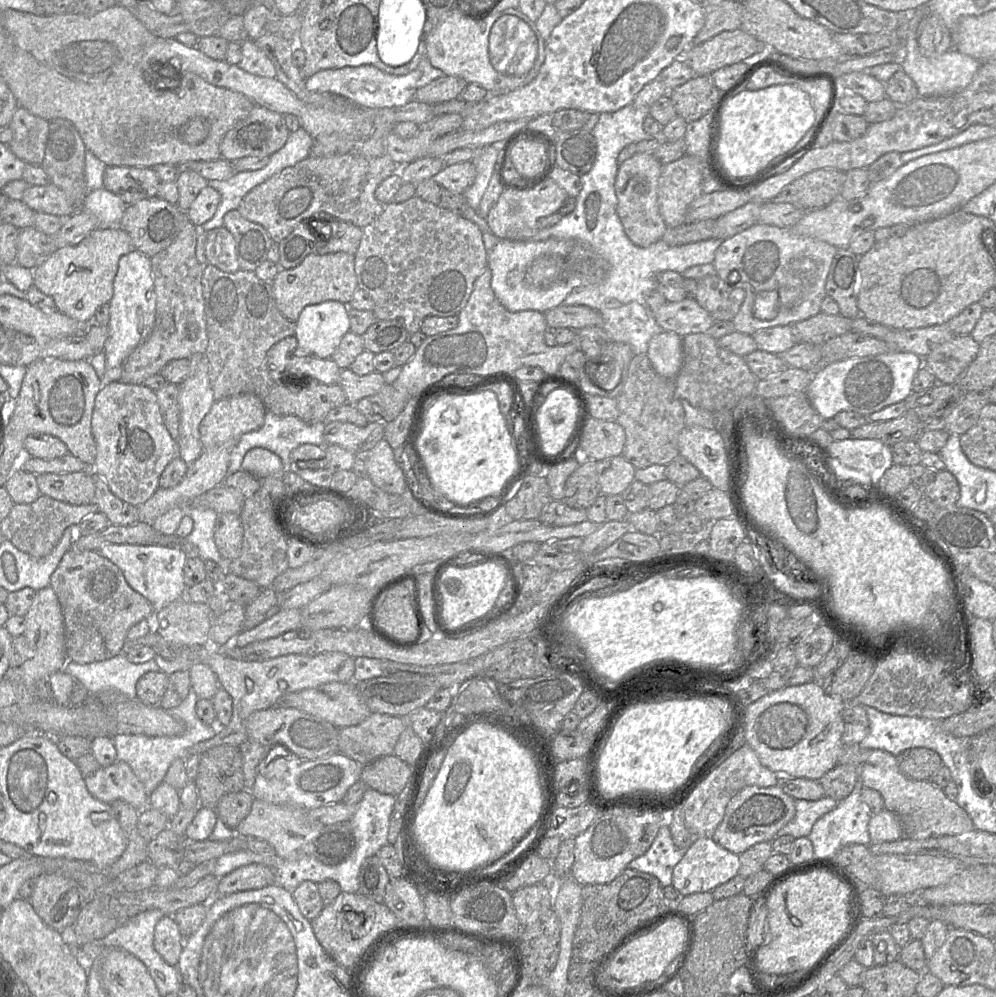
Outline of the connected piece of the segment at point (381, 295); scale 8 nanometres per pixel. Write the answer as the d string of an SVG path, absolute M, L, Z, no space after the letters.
M418 196L384 205L383 212L362 228L363 236L355 254L357 285L373 299L376 319L399 320L411 335L420 330L427 316L458 315L466 305L476 279L487 267L488 251L480 228L460 214Z

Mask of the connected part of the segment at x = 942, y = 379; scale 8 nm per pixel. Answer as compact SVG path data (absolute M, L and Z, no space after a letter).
M955 335L924 357L924 366L935 375L938 383L956 383L976 358L979 348L971 335Z

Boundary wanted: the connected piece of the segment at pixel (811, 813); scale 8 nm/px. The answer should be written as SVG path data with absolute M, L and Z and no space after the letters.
M827 796L816 801L795 800L796 813L794 818L777 832L774 839L784 835L791 835L795 839L808 837L815 822L835 809L838 802Z

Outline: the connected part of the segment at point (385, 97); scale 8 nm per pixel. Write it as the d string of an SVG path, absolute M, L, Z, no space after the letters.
M426 57L414 71L407 75L388 74L372 65L350 66L321 70L306 78L305 86L310 92L329 93L343 97L368 110L378 110L406 105L414 99L414 95L420 88L443 76L445 76L445 73L434 67Z

